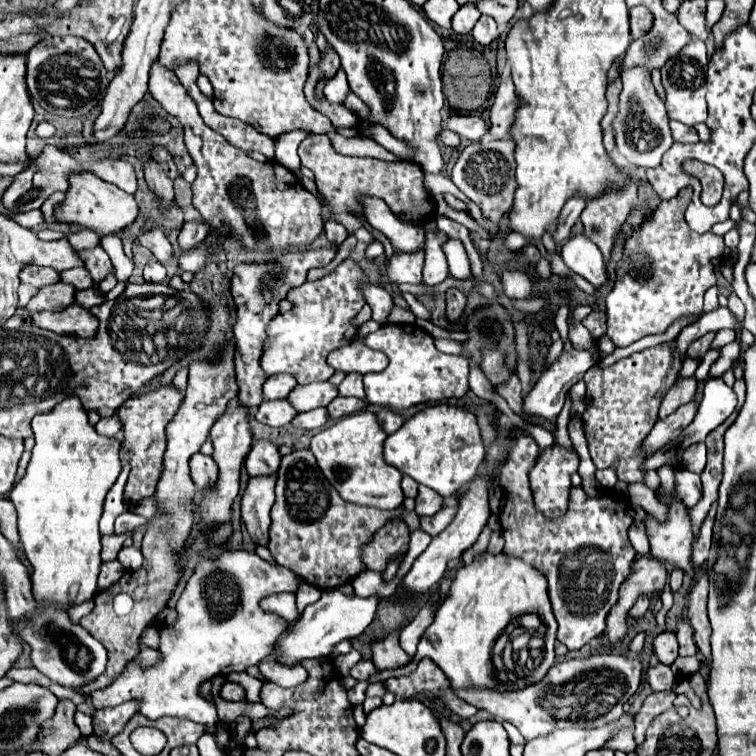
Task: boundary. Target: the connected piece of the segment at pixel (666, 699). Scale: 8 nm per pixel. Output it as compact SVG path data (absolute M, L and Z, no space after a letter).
M671 691L651 693L643 702L635 717L634 739L637 745L645 740L645 733L653 719L673 707L676 694Z

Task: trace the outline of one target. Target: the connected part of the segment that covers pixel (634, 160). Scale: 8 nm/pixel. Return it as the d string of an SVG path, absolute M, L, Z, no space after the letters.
M633 67L623 71L621 81L623 81L623 91L619 95L619 113L613 121L617 149L621 157L625 157L627 163L631 165L657 167L657 163L661 163L663 153L673 145L665 105L657 97L651 85L651 75L643 67Z

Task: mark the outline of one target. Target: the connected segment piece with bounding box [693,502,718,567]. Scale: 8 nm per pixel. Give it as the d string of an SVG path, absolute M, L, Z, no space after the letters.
M714 502L709 510L709 515L705 517L705 521L701 525L699 537L693 545L693 565L695 567L701 567L707 561L707 555L709 555L709 549L711 549L711 529L713 529L717 507L718 503Z

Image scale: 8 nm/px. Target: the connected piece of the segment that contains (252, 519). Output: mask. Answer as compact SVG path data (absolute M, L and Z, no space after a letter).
M253 477L249 479L249 485L245 489L245 495L241 499L241 515L245 521L245 527L255 541L255 545L267 547L267 535L269 535L269 509L275 501L275 479L277 477Z

